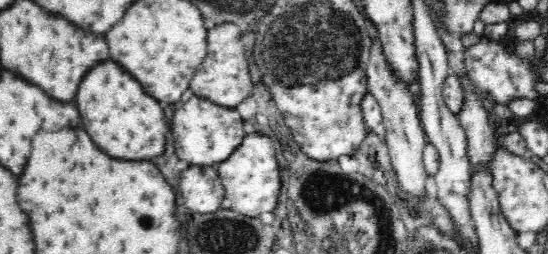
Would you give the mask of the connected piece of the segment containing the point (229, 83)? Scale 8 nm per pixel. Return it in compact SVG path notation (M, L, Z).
M222 24L208 32L208 56L204 58L202 68L194 74L190 82L190 90L196 96L208 98L214 104L234 108L252 92L252 80L246 64L246 48L242 44L242 32L236 24Z

